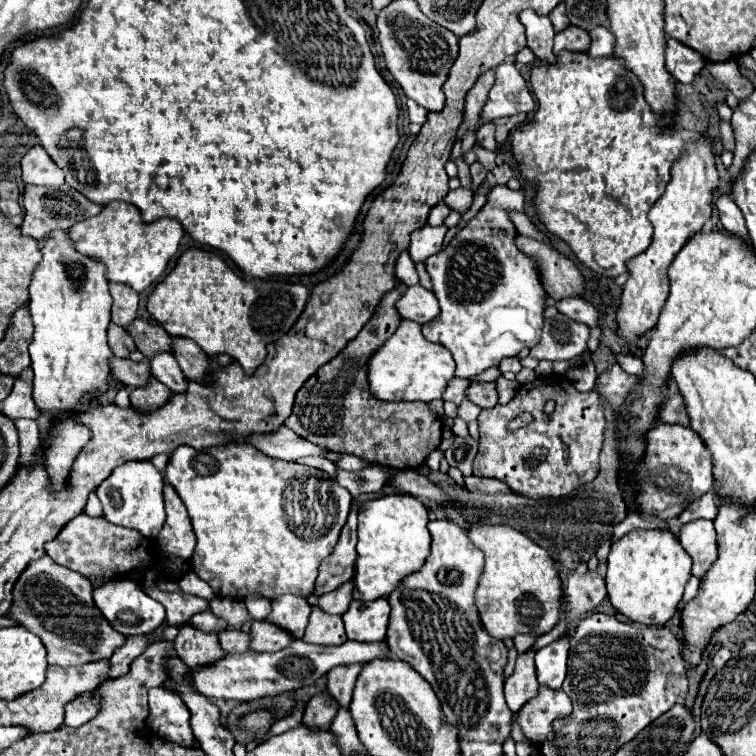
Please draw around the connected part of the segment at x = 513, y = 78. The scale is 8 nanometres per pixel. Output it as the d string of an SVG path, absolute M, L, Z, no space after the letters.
M502 63L494 69L494 87L488 95L488 107L484 107L484 121L492 121L506 115L530 113L534 109L534 99L528 91L526 81L514 63Z

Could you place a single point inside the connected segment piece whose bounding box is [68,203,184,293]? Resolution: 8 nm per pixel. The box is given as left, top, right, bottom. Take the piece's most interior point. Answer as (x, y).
(136, 254)

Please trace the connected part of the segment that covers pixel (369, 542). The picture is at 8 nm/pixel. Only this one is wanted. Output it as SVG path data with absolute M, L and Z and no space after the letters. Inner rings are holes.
M394 493L364 501L358 511L358 559L354 583L354 599L374 601L388 597L412 571L424 565L430 551L428 509L412 495Z

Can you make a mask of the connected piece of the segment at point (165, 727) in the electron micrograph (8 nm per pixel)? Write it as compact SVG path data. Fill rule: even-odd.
M164 687L150 689L148 697L150 715L146 719L146 725L150 725L150 729L166 741L192 747L194 735L190 729L190 715L188 707L184 707L184 701Z

